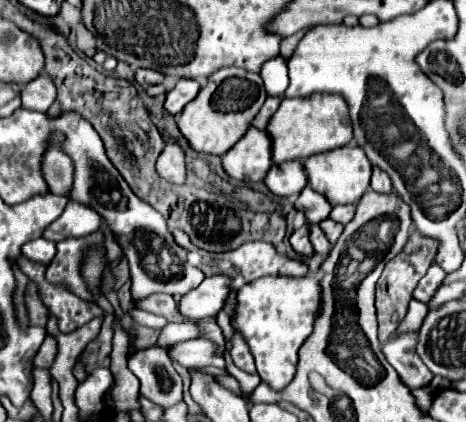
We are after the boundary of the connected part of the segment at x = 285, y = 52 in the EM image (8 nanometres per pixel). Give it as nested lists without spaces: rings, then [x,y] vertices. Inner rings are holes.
[[[305,28],[296,32],[296,34],[292,34],[292,36],[288,36],[288,38],[282,38],[282,42],[280,42],[280,56],[288,60],[288,58],[292,56],[292,52],[294,52],[296,44],[300,42],[309,29],[310,28]]]

